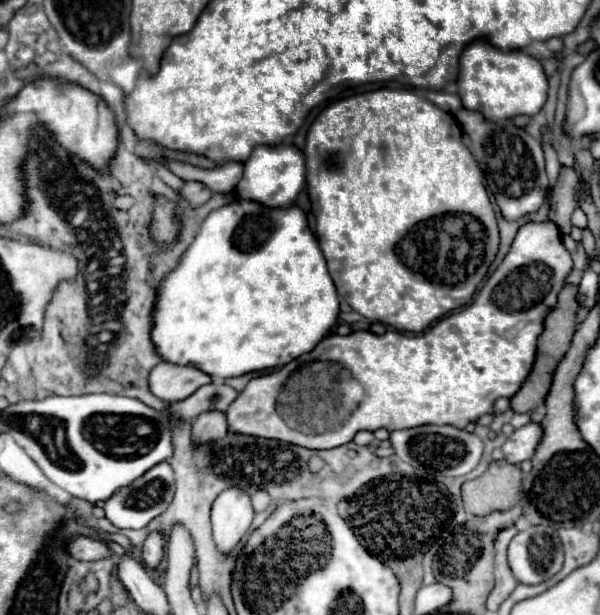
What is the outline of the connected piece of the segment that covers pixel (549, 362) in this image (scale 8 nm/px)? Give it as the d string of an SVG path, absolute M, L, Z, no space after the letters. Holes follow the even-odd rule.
M565 284L557 296L557 304L549 310L549 314L545 318L545 330L541 332L541 336L537 340L537 356L535 356L533 368L531 368L527 380L523 382L523 386L519 388L519 392L509 400L513 412L529 412L543 404L545 394L549 390L549 382L553 378L553 370L557 368L557 362L565 356L565 350L569 348L569 338L573 338L573 332L575 332L575 312L577 312L575 294L577 294L577 286ZM563 312L565 312L565 326L563 326Z

